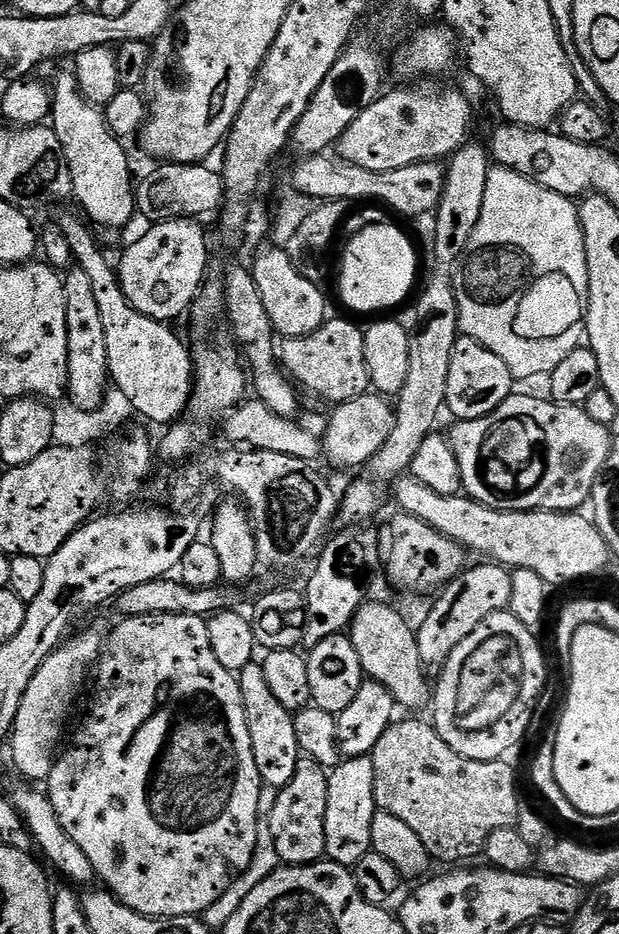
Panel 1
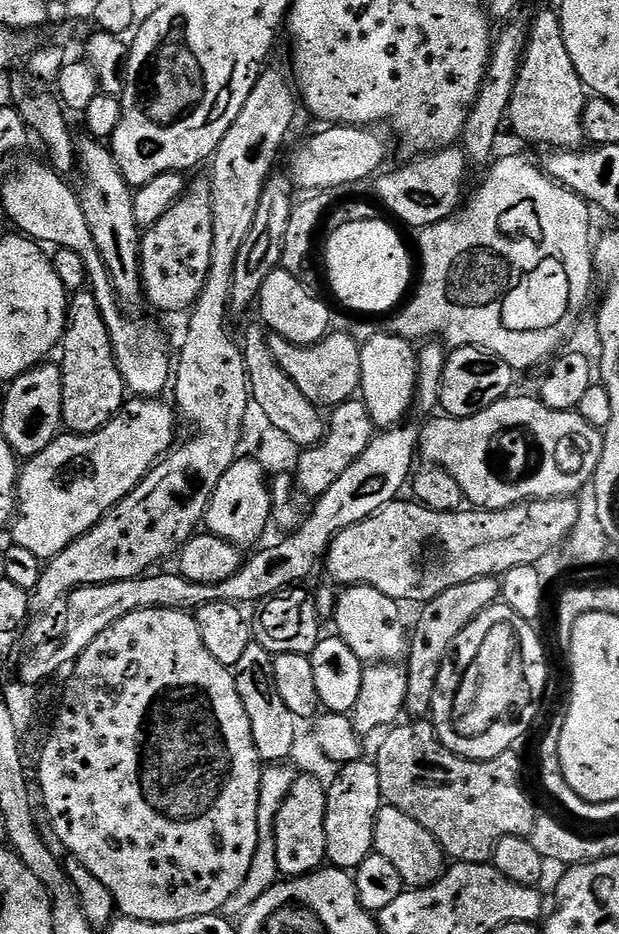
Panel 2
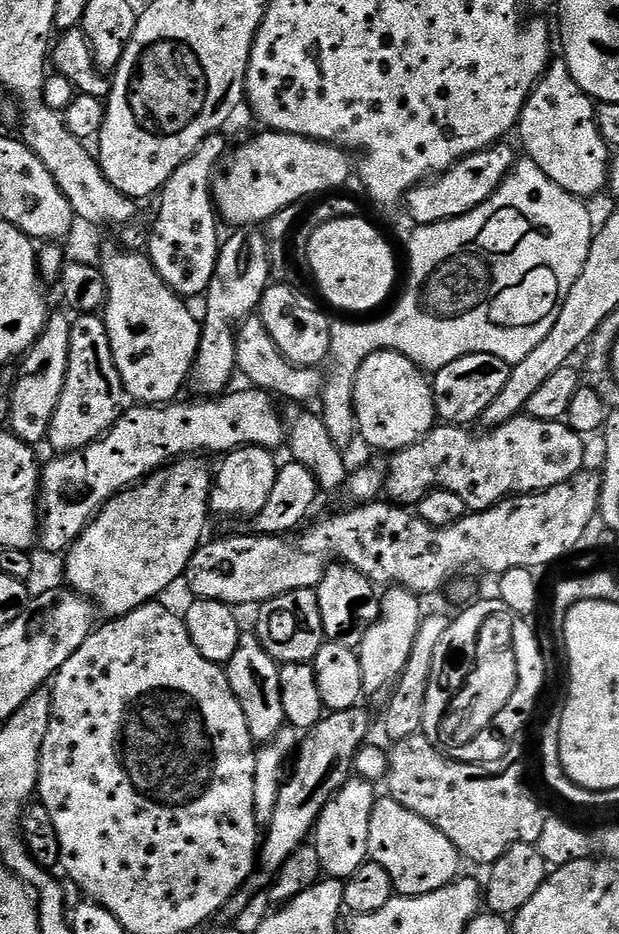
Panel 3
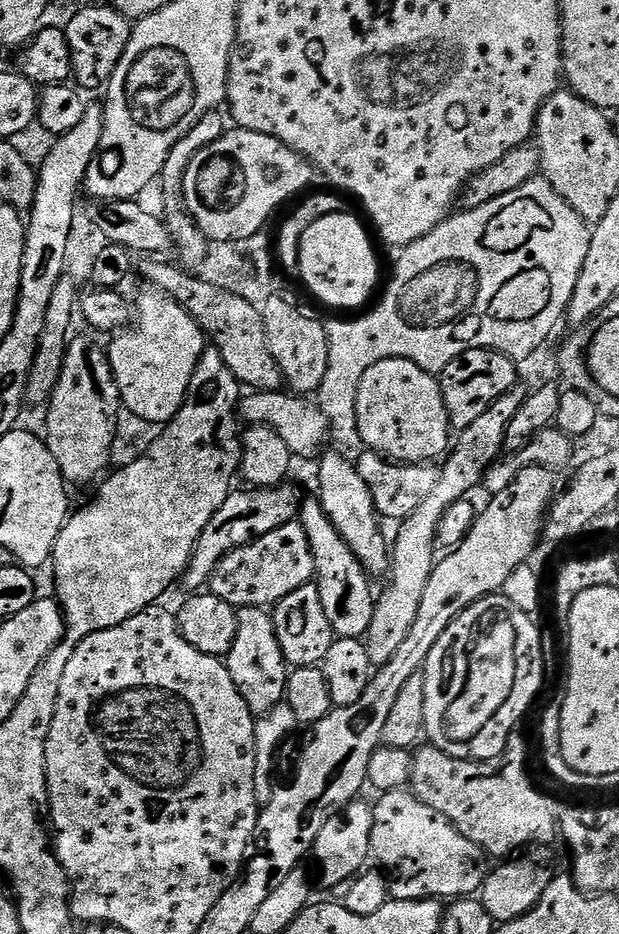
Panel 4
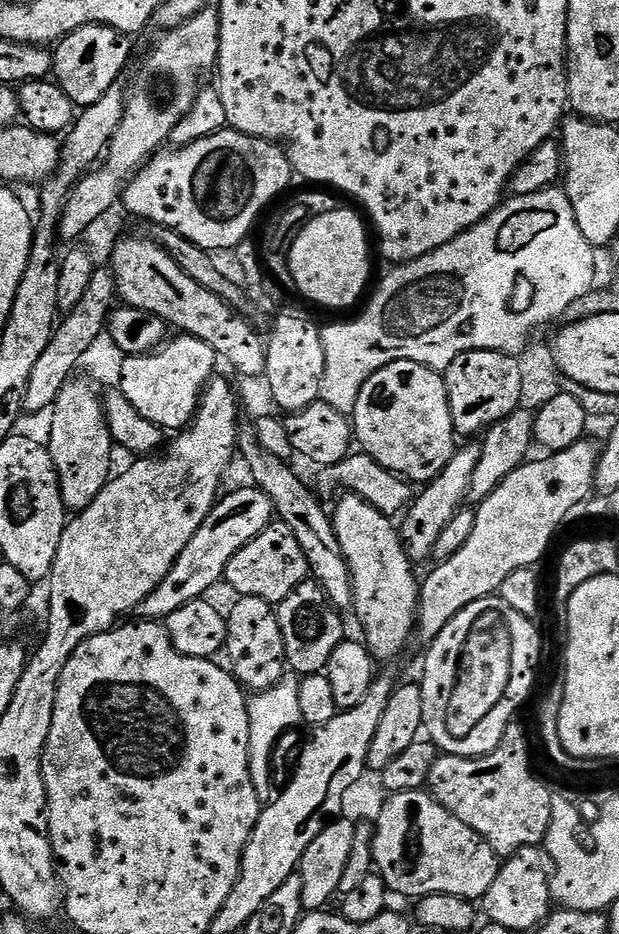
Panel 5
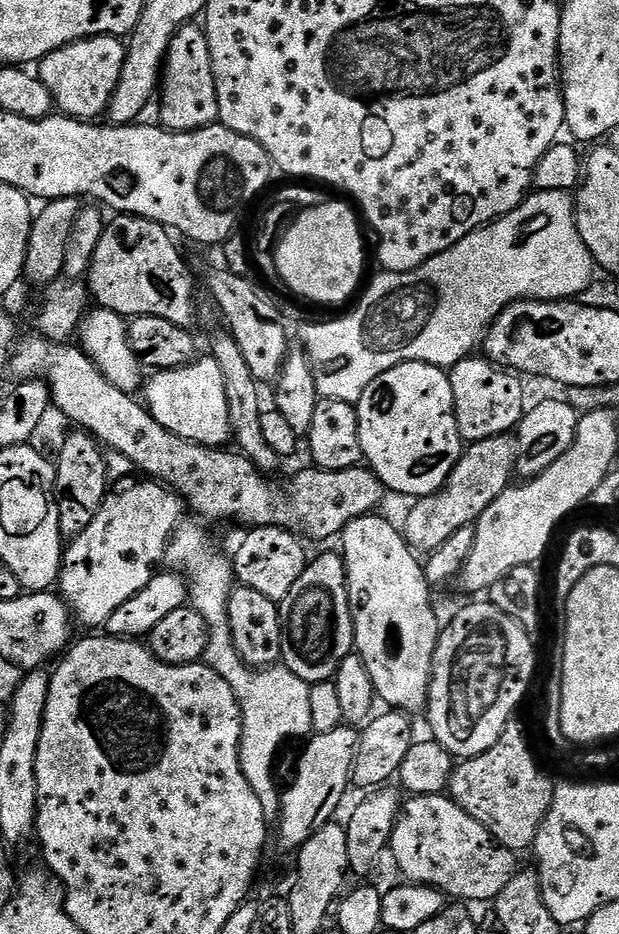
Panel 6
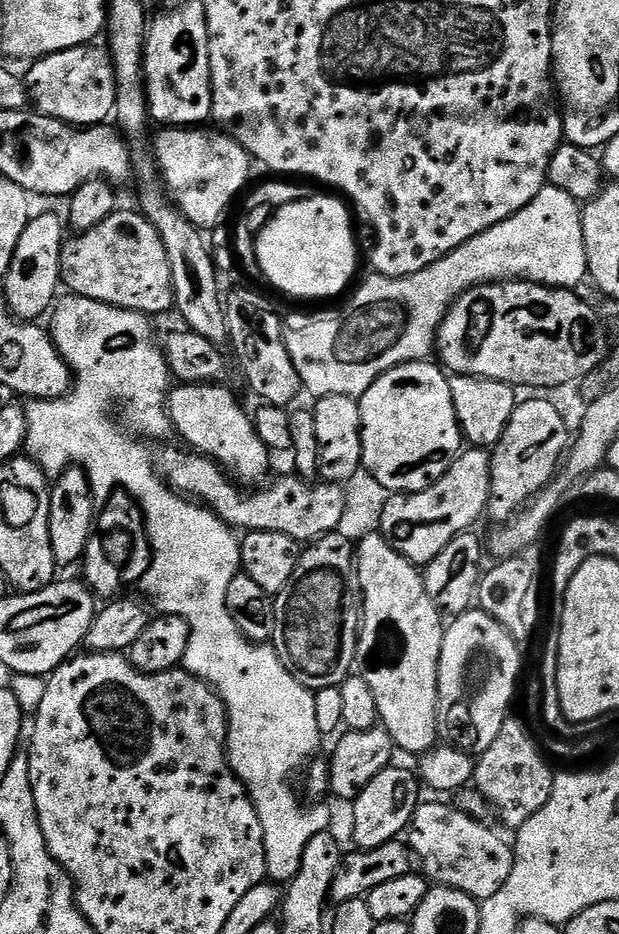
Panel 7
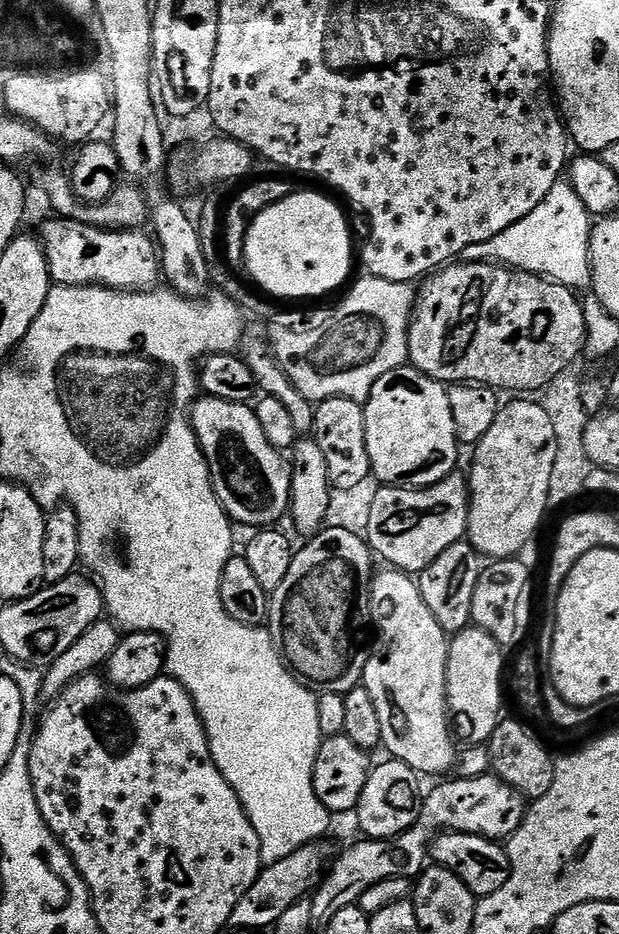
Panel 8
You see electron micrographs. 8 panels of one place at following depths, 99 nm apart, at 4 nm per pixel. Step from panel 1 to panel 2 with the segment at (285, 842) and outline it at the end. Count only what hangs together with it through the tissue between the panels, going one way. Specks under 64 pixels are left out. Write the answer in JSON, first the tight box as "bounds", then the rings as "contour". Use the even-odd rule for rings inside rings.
{"bounds":[276,775,327,877],"contour":[[[297,775],[296,781],[290,786],[286,802],[282,802],[282,810],[278,810],[276,815],[276,849],[281,877],[306,876],[327,861],[324,829],[327,801],[325,781],[320,781],[316,776]]]}

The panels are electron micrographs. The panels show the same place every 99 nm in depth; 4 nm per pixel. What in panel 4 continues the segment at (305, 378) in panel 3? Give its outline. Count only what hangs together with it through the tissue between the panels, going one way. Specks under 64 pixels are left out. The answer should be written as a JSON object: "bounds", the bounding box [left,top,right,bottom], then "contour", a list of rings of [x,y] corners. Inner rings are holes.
{"bounds":[147,264,285,391],"contour":[[[152,264],[148,268],[147,283],[173,296],[195,318],[205,337],[224,355],[226,366],[234,370],[234,378],[238,378],[241,385],[252,390],[281,391],[285,387],[284,375],[266,342],[263,311],[255,309],[238,294],[218,289],[199,275],[180,268],[172,264]]]}

